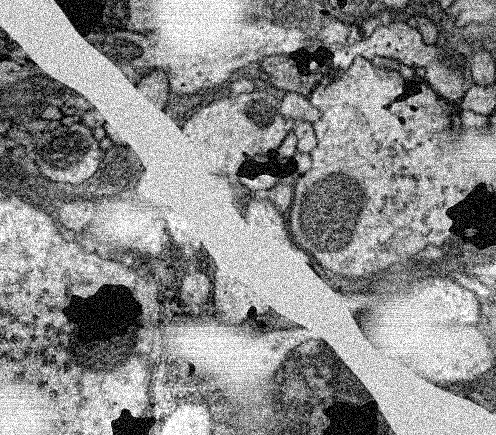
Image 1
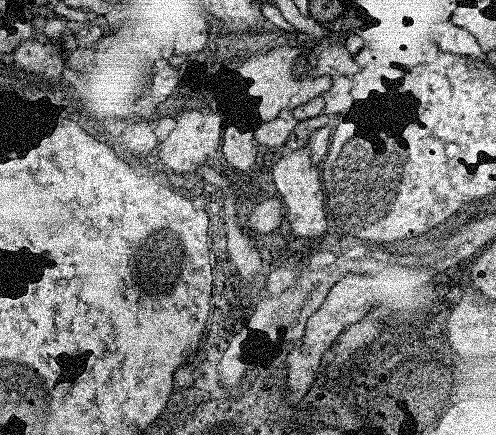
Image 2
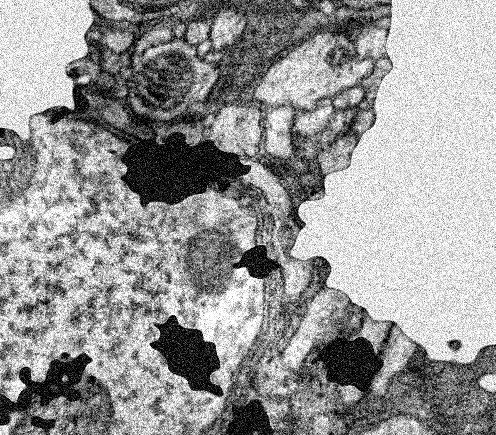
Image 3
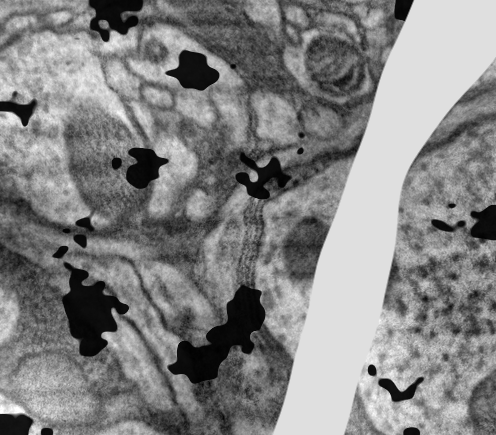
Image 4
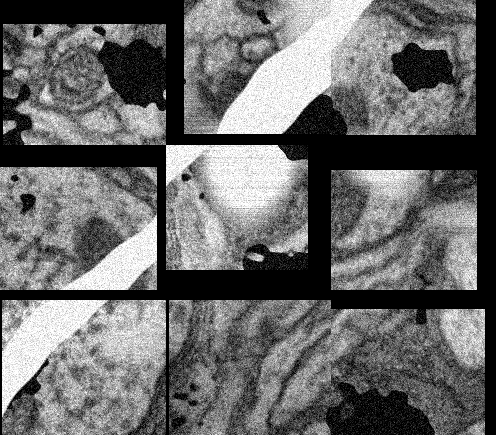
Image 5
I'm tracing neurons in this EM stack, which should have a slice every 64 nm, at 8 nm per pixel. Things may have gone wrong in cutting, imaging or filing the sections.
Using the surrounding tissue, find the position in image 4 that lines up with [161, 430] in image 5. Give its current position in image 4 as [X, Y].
[355, 433]

